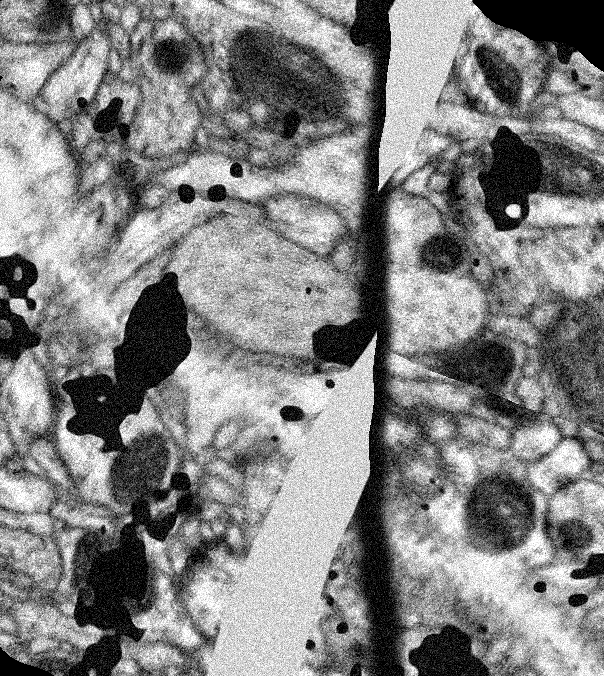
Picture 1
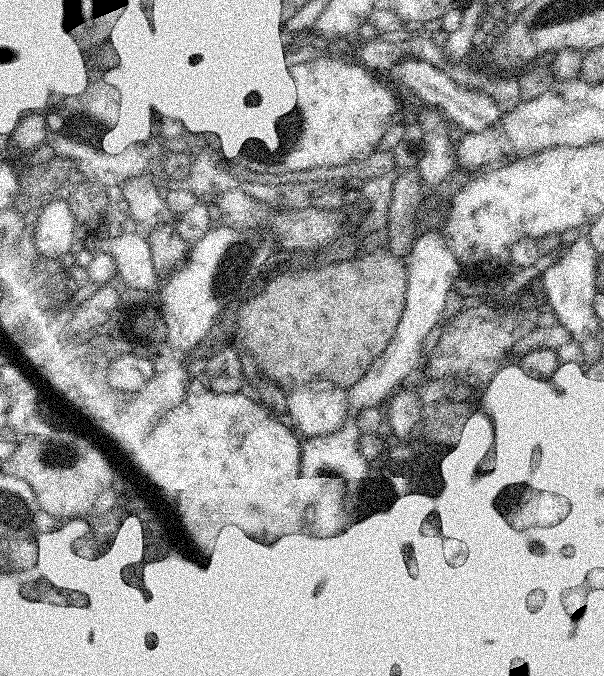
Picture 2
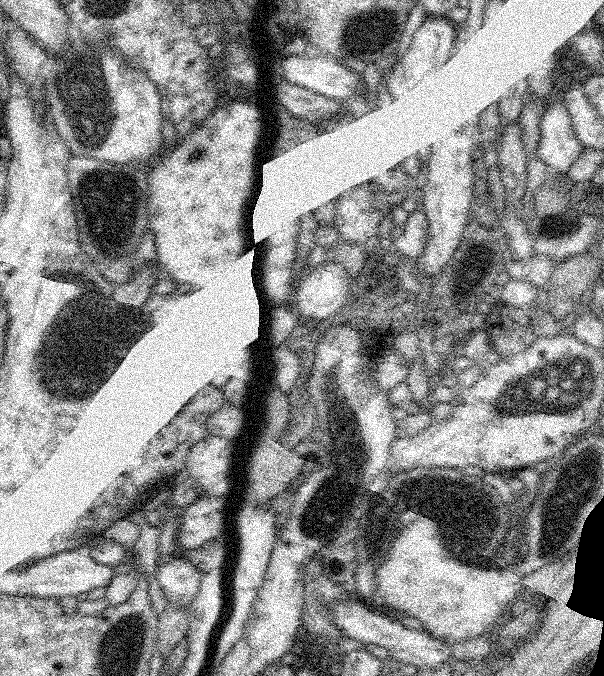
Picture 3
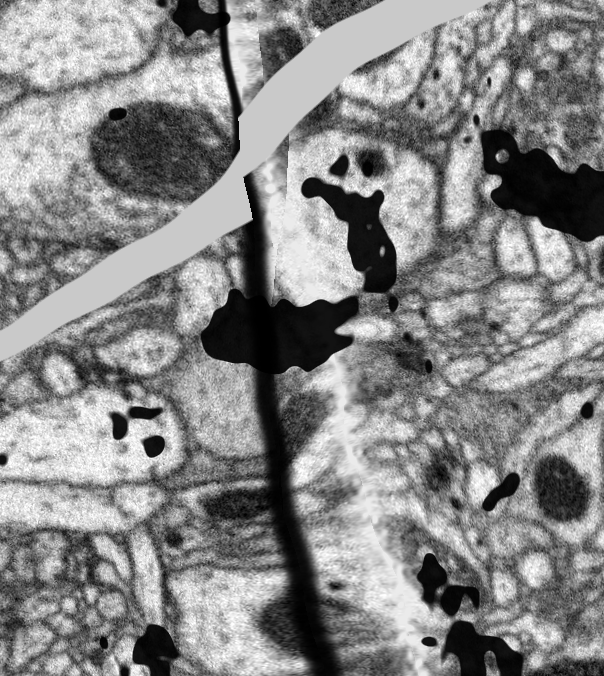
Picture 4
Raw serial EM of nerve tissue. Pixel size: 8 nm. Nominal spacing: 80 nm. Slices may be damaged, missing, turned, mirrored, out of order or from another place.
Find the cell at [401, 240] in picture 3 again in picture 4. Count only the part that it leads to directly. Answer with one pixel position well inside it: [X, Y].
[461, 374]

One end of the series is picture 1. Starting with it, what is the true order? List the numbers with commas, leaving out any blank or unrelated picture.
1, 2, 4, 3

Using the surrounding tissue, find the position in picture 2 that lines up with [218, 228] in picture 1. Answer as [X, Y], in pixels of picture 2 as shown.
[383, 326]

